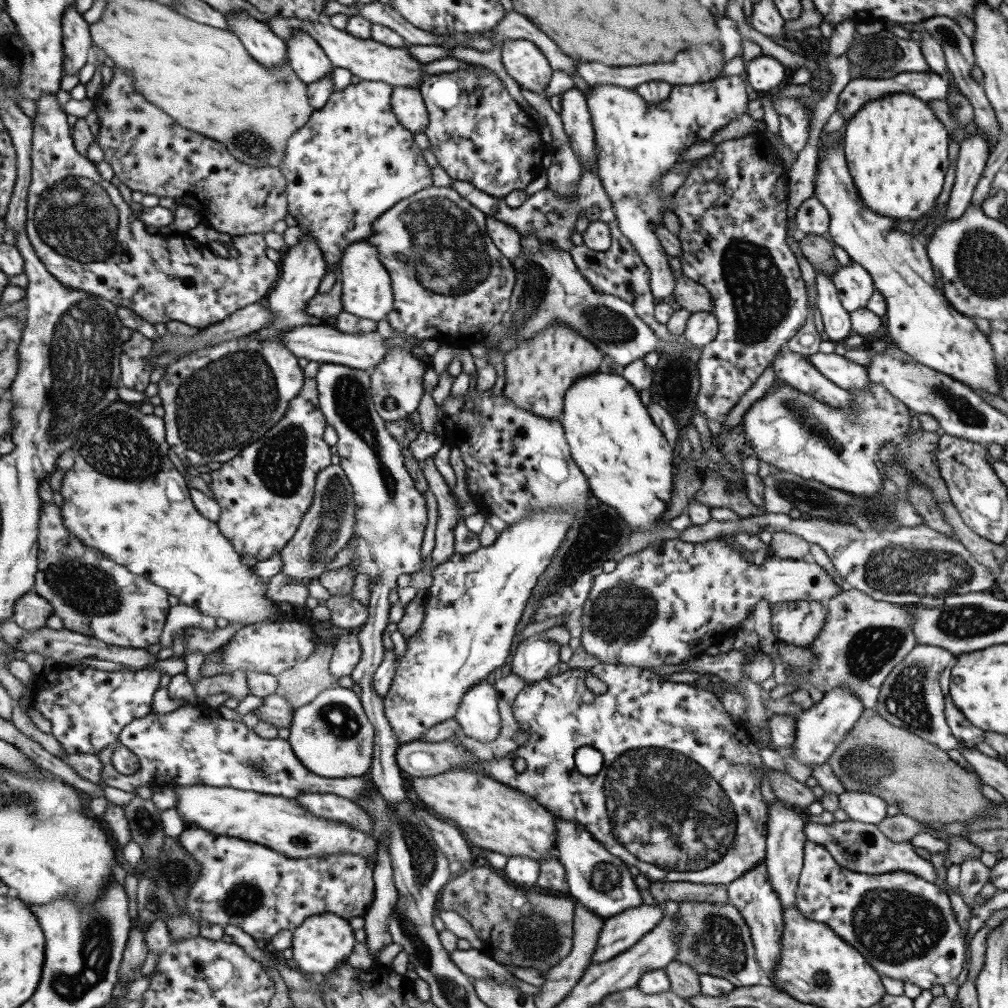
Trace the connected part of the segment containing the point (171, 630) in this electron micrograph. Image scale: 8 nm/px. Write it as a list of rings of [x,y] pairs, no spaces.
[[[178,603],[173,607],[169,607],[164,625],[159,634],[158,644],[162,647],[172,645],[172,636],[175,633],[181,632],[185,627],[199,627],[202,629],[215,629],[215,619],[210,616],[201,614],[192,606]]]

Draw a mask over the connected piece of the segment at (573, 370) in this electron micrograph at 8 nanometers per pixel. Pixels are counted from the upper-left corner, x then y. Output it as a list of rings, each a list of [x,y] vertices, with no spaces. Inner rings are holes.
[[[551,321],[551,325],[537,335],[522,340],[515,349],[503,353],[504,386],[502,395],[517,408],[533,412],[545,419],[559,419],[564,392],[582,376],[591,376],[604,364],[604,355],[589,340],[575,333],[571,327]]]

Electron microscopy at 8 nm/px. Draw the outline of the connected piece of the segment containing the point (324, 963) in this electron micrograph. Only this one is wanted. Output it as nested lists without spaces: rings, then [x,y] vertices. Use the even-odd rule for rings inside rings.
[[[321,913],[308,916],[292,930],[290,963],[307,977],[318,977],[335,970],[346,962],[347,956],[356,943],[349,923],[340,916]]]

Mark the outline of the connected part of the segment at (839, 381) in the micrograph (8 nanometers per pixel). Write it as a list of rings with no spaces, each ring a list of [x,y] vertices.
[[[817,352],[807,357],[807,362],[833,384],[847,392],[864,391],[866,386],[871,383],[865,367],[834,353],[821,354],[821,352]]]

